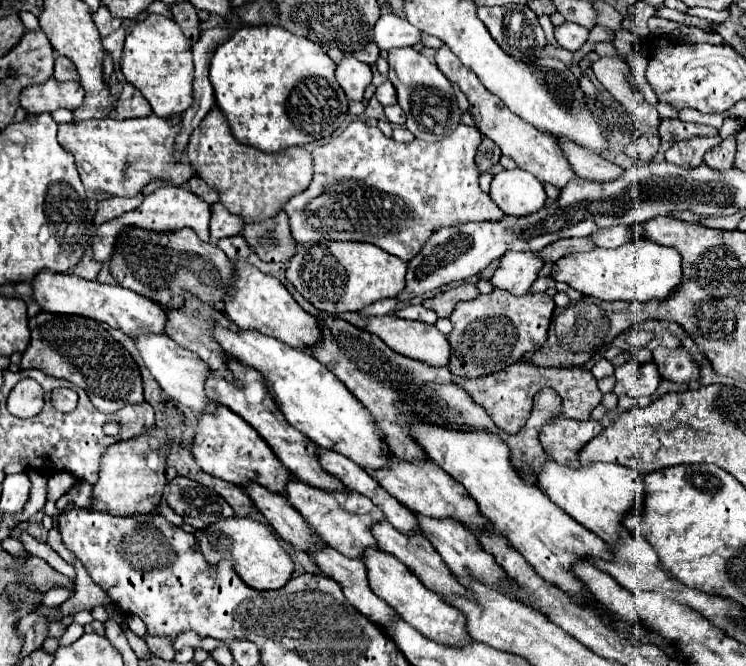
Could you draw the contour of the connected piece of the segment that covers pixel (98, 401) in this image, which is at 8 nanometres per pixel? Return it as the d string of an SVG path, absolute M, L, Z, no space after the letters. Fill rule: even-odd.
M41 312L35 316L35 326L31 328L31 344L23 352L21 370L39 368L41 372L65 378L79 388L83 388L91 402L101 412L117 412L119 408L135 402L143 402L143 384L137 370L137 364L129 356L129 352L103 328L103 324L83 318L83 316L61 316Z

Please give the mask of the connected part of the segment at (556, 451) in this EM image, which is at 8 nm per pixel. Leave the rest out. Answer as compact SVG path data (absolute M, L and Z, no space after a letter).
M555 416L543 424L539 440L553 460L577 468L581 448L597 434L601 434L601 430L601 422L579 422L573 418Z

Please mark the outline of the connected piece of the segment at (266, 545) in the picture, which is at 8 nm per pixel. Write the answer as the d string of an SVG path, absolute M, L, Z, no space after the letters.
M249 516L225 518L221 522L215 522L215 524L209 524L207 528L197 530L195 538L197 538L201 554L205 556L205 560L209 564L215 566L221 562L221 558L231 560L233 570L253 590L277 590L293 574L291 556L281 548L281 544L273 536L271 528L255 518L249 518Z

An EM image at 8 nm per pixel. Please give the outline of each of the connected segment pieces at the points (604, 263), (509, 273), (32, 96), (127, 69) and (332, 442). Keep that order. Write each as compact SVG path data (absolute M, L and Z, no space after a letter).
M647 238L623 244L619 248L593 248L591 252L579 252L563 256L555 262L551 276L557 282L567 282L571 288L585 296L599 300L625 300L647 302L665 300L681 284L681 256L667 246L649 242Z
M505 252L499 262L499 270L495 270L491 276L491 282L495 288L503 288L515 296L523 296L539 278L541 268L543 260L537 252Z
M49 78L43 84L29 86L21 92L21 106L29 114L53 112L57 108L75 110L85 102L85 92L79 82L57 82Z
M147 14L139 20L125 38L121 56L121 72L151 104L153 114L167 118L183 114L193 104L193 54L191 40L183 34L181 26L167 16Z
M213 326L213 340L241 364L255 368L271 384L271 392L285 416L285 420L309 436L315 444L331 448L361 468L381 468L381 452L387 446L381 442L381 432L369 412L351 396L351 392L311 354L291 348L277 338L261 334L257 330L229 330L225 326Z

